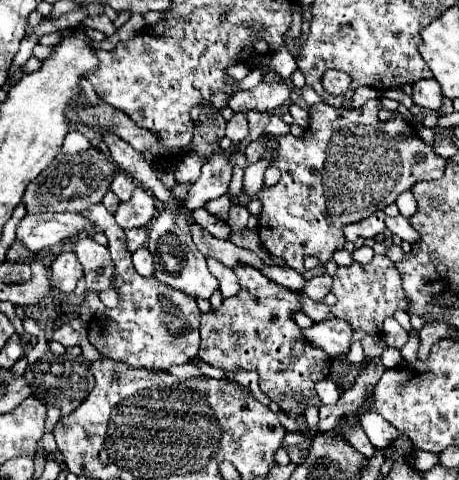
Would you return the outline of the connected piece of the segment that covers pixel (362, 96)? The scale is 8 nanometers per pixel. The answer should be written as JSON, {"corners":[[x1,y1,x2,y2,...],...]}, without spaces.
{"corners":[[361,86,354,92,354,100,350,103,350,108,360,108,369,99,375,99,380,96,380,91,371,87]]}

